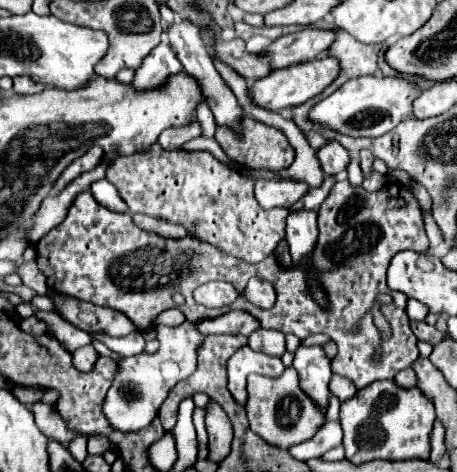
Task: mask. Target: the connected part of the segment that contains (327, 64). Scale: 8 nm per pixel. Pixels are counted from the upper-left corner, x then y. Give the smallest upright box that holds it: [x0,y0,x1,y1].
[252,58,340,110]

